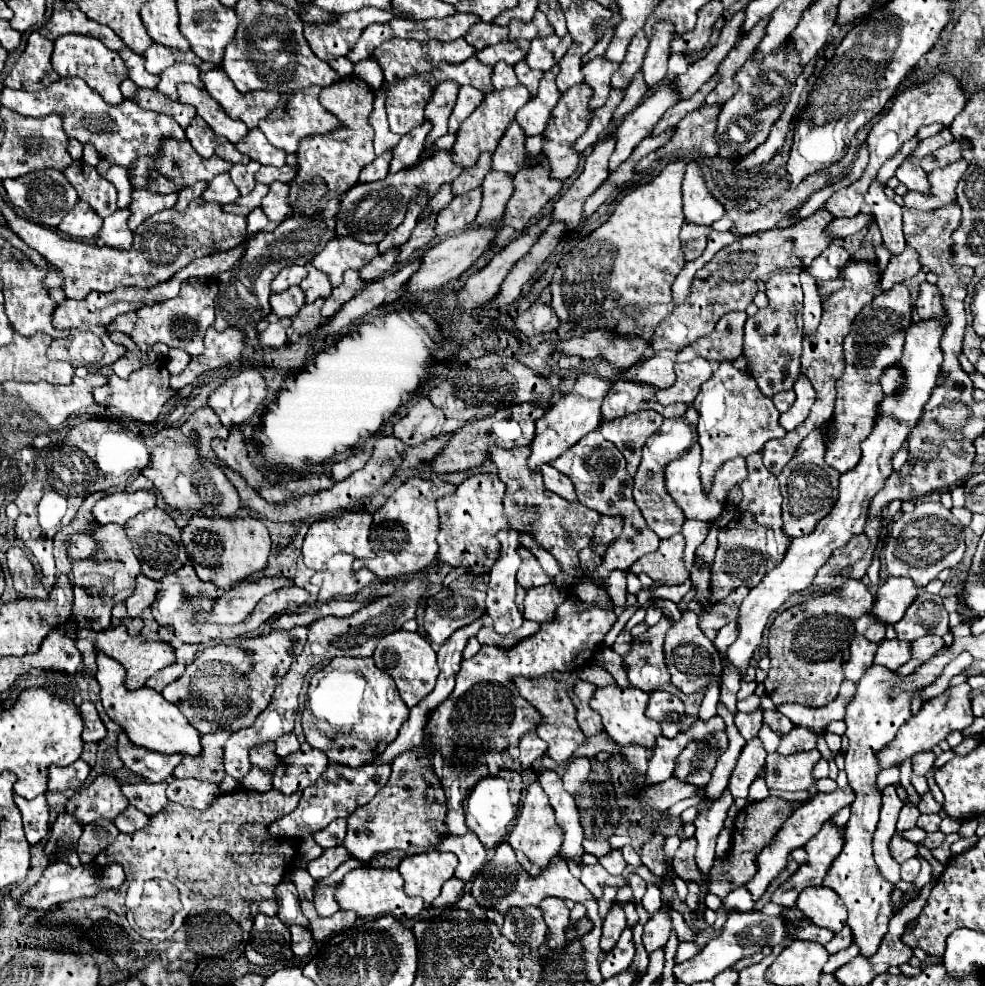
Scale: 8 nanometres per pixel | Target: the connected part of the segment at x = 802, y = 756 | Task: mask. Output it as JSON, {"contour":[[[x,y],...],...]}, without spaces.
{"contour":[[[817,749],[795,753],[789,757],[781,757],[777,753],[767,755],[767,787],[779,789],[779,791],[799,791],[809,789],[815,779],[811,775],[813,765],[821,759],[821,753]]]}

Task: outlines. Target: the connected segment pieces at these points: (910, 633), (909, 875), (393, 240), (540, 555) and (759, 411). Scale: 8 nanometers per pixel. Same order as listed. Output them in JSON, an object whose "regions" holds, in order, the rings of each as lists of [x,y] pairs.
{"regions":[[[[921,591],[905,611],[903,619],[895,623],[895,631],[897,639],[903,641],[913,641],[927,633],[945,635],[949,631],[949,619],[941,597]]],[[[913,857],[913,859],[905,861],[905,863],[901,865],[901,879],[903,879],[903,881],[913,883],[913,881],[917,879],[917,875],[919,875],[919,869],[921,869],[921,865],[919,865],[917,857]]],[[[421,193],[421,195],[419,195],[419,201],[415,201],[415,205],[407,211],[407,217],[403,219],[403,223],[401,223],[397,229],[391,229],[391,231],[383,237],[383,241],[379,243],[379,253],[387,251],[387,249],[391,249],[391,247],[399,247],[399,245],[403,245],[403,243],[411,237],[411,231],[413,231],[413,227],[415,227],[415,223],[417,223],[417,217],[421,215],[425,203],[427,203],[427,197],[425,197],[425,193]]],[[[529,537],[521,539],[521,545],[527,547],[539,561],[542,569],[550,576],[555,577],[562,569],[557,560],[545,549],[537,545],[535,541],[531,541]]],[[[723,361],[719,369],[711,375],[711,379],[707,379],[701,385],[701,391],[695,397],[693,407],[699,413],[697,433],[703,449],[703,461],[699,471],[705,487],[711,485],[715,469],[719,469],[725,461],[739,455],[747,457],[751,453],[757,453],[769,439],[787,435],[787,431],[779,425],[779,411],[775,409],[773,401],[769,397],[763,397],[763,393],[759,393],[755,379],[737,369],[737,365],[731,361]]]]}

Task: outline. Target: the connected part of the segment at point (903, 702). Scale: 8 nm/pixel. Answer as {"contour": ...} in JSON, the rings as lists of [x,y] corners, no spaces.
{"contour":[[[871,665],[871,669],[863,675],[863,681],[859,681],[857,693],[849,701],[843,719],[847,725],[845,735],[849,739],[849,749],[845,753],[845,771],[849,785],[855,787],[855,801],[851,803],[851,819],[847,823],[847,837],[843,851],[827,871],[823,885],[835,889],[841,901],[845,903],[849,911],[847,925],[851,927],[853,943],[859,947],[861,957],[875,955],[883,935],[887,933],[887,923],[893,917],[893,905],[889,901],[893,885],[881,877],[873,861],[871,841],[879,821],[879,807],[881,807],[881,793],[875,789],[875,779],[879,773],[879,767],[875,765],[875,753],[895,739],[899,727],[911,719],[913,699],[923,695],[923,687],[895,695],[895,687],[903,679],[905,679],[903,675],[883,669],[883,665]]]}

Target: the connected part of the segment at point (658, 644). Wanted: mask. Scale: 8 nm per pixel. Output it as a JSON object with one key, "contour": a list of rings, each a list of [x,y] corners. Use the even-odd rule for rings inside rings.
{"contour":[[[661,617],[655,627],[649,627],[645,633],[633,639],[631,653],[623,657],[627,661],[629,681],[633,687],[651,693],[671,681],[663,653],[663,641],[671,627],[673,621]]]}

